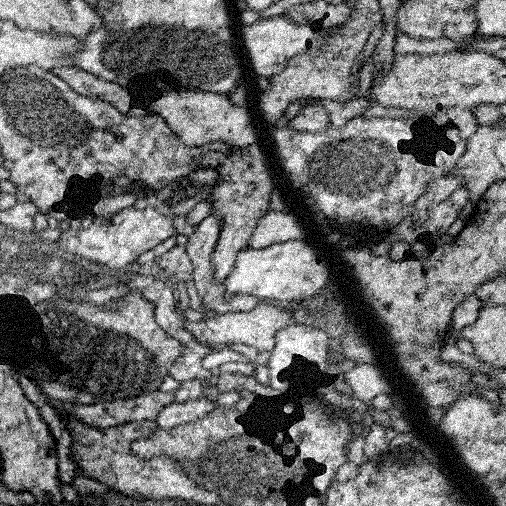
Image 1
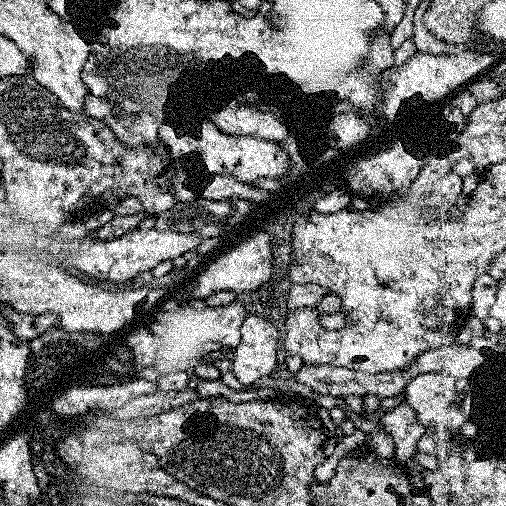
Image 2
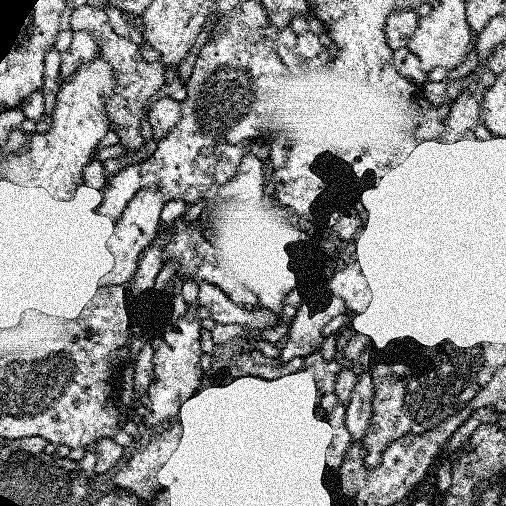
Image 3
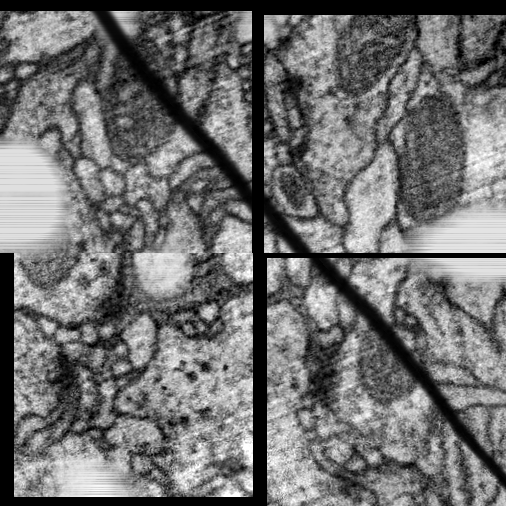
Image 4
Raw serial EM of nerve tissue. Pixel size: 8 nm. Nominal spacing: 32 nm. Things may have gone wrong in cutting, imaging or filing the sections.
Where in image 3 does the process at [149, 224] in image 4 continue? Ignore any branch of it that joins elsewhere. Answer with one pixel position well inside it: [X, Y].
[328, 347]

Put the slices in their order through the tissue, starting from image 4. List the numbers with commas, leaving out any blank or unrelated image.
4, 1, 3, 2

